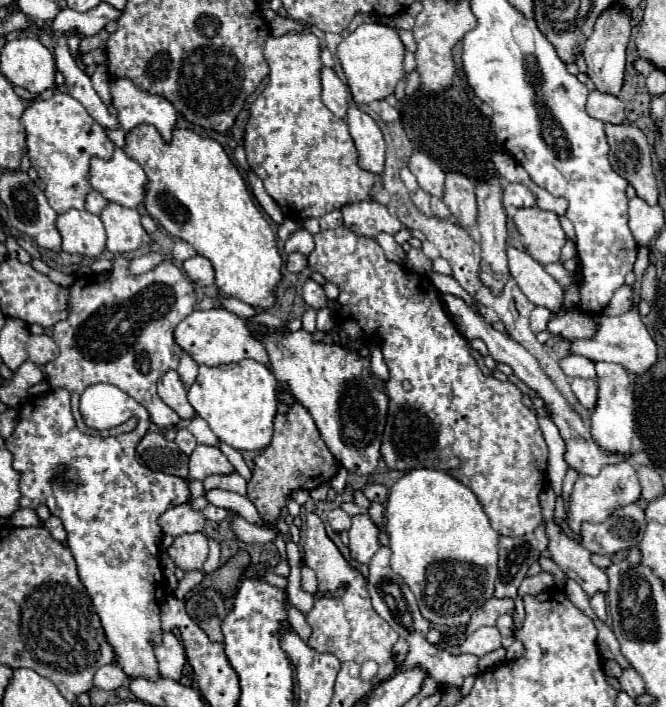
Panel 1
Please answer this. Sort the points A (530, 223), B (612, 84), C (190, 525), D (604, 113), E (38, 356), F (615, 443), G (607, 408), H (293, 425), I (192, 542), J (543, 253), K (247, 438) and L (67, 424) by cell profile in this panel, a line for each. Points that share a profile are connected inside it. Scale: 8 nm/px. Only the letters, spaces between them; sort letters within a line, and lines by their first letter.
A J
B
C
D
E
F G
H
I
K
L

